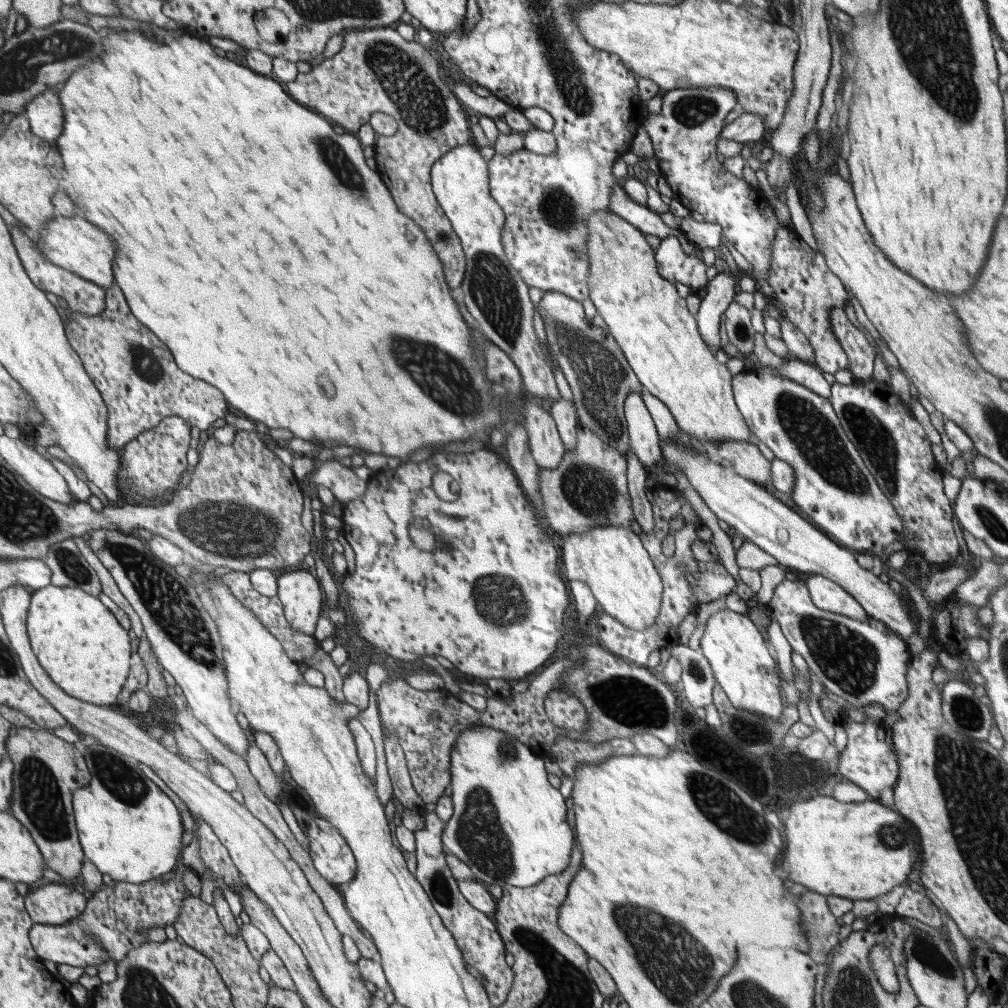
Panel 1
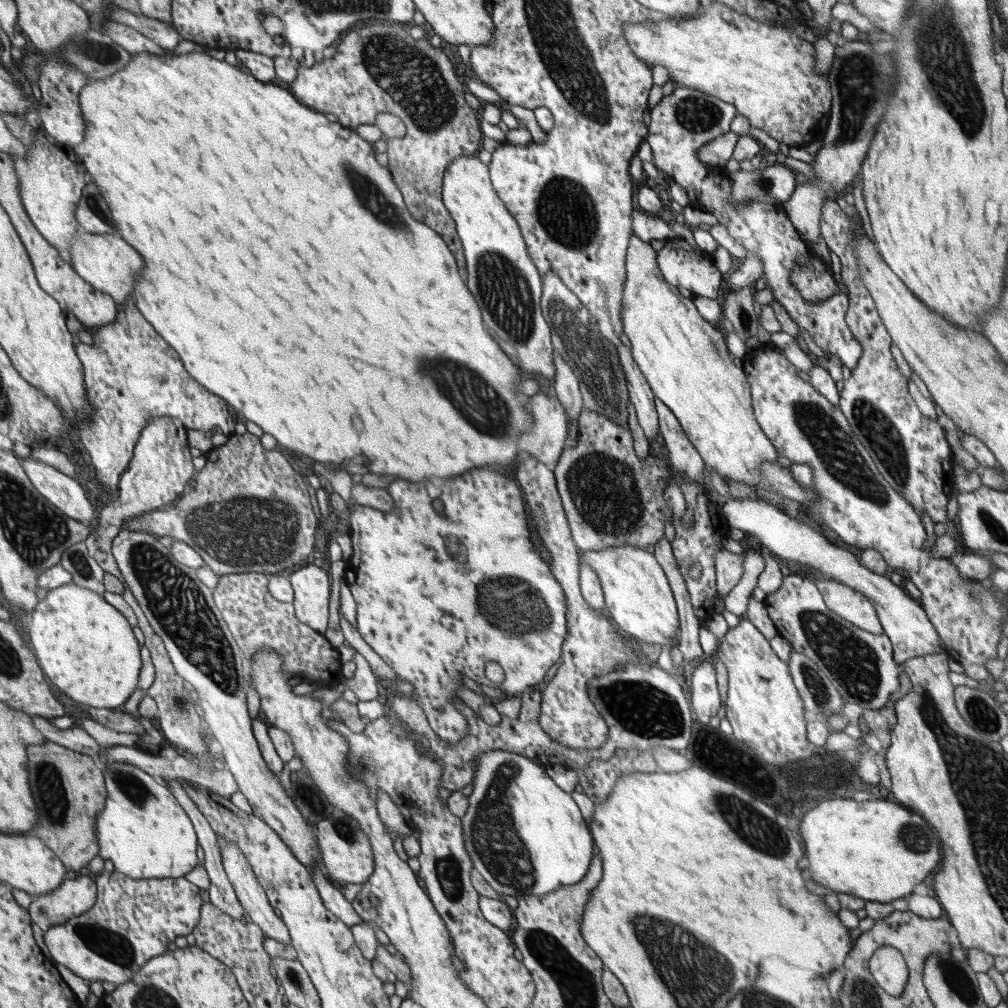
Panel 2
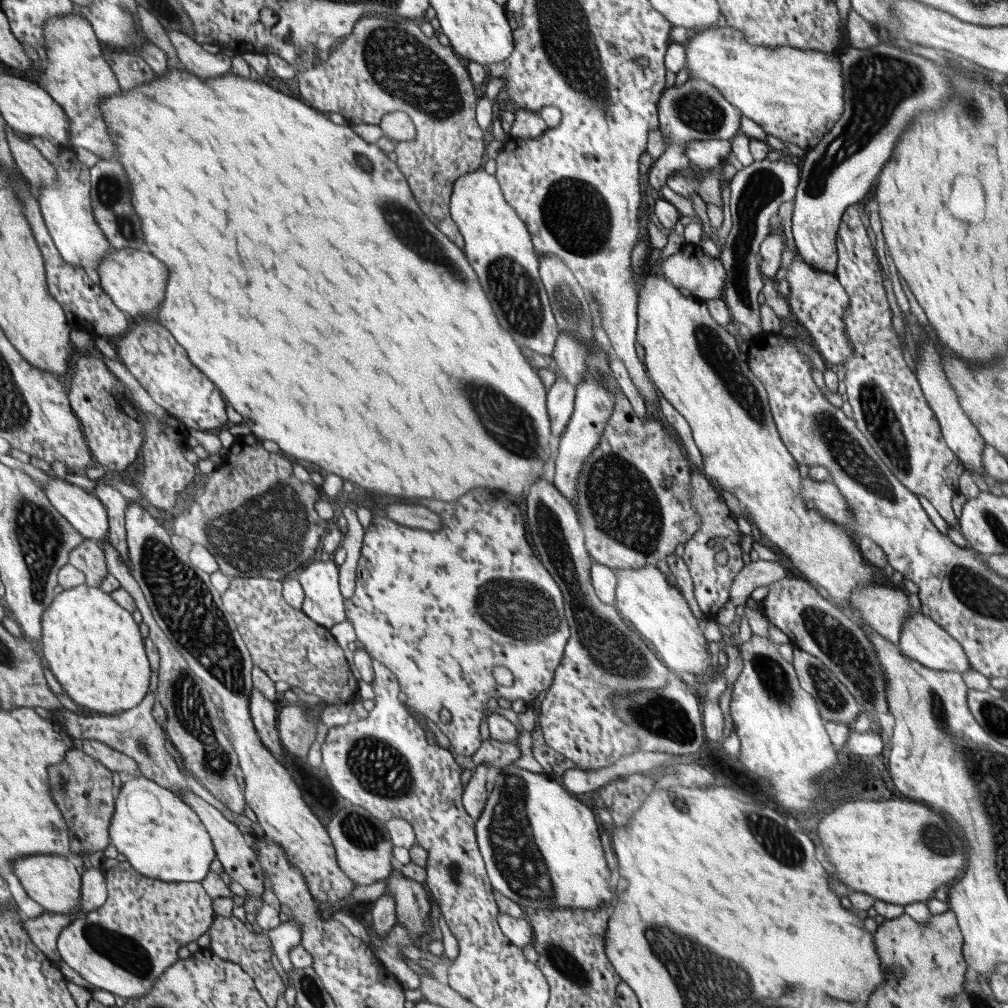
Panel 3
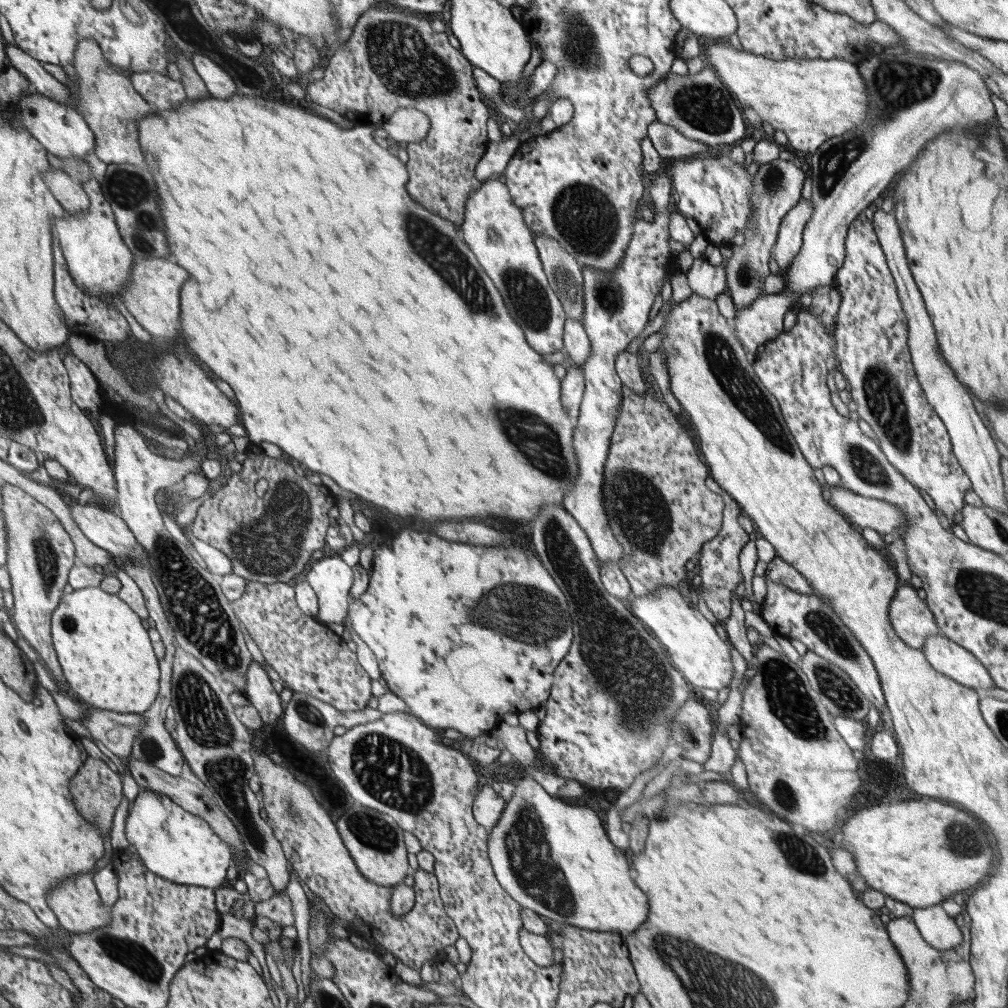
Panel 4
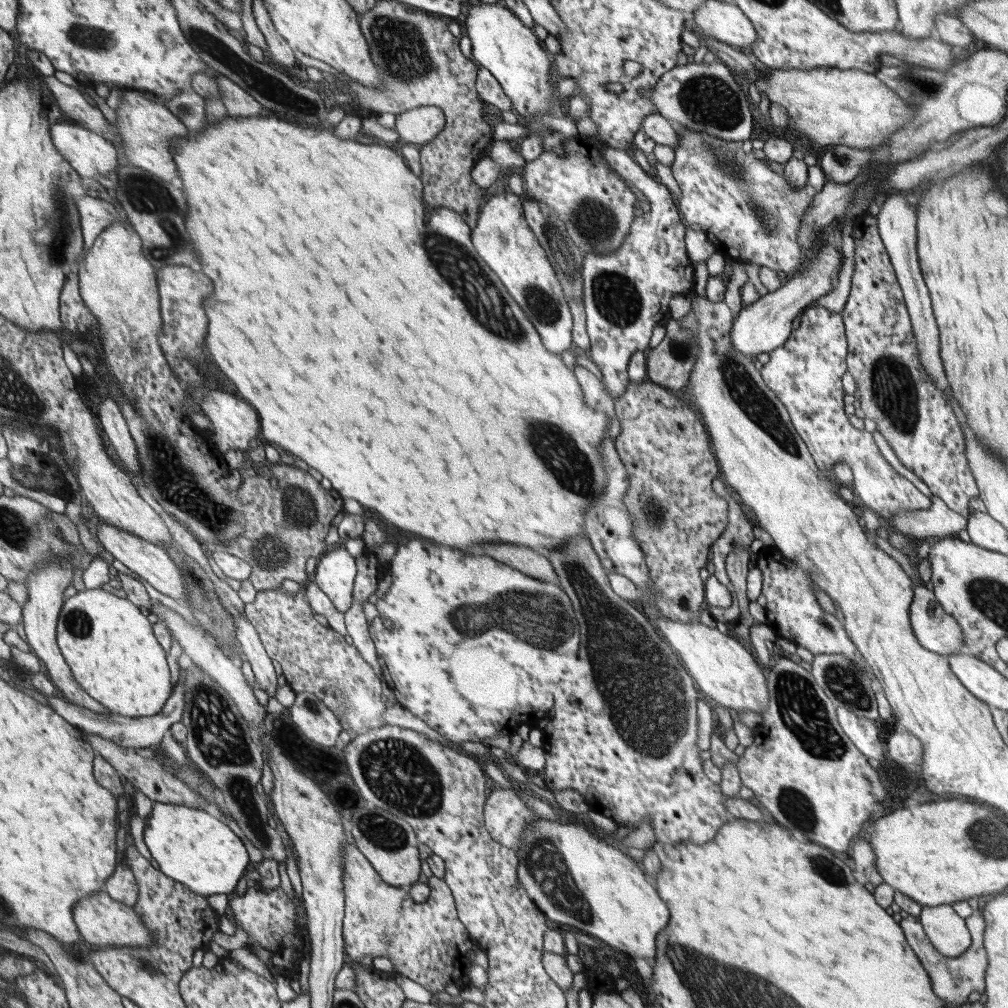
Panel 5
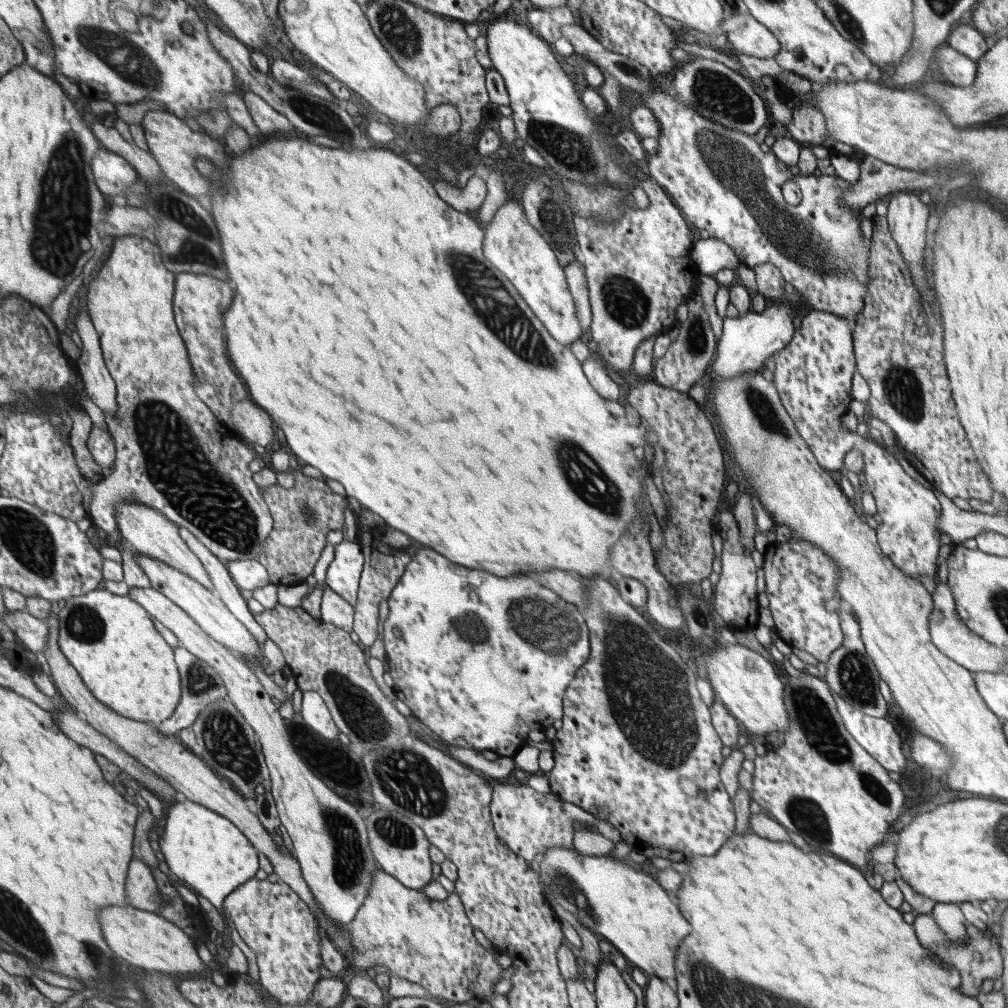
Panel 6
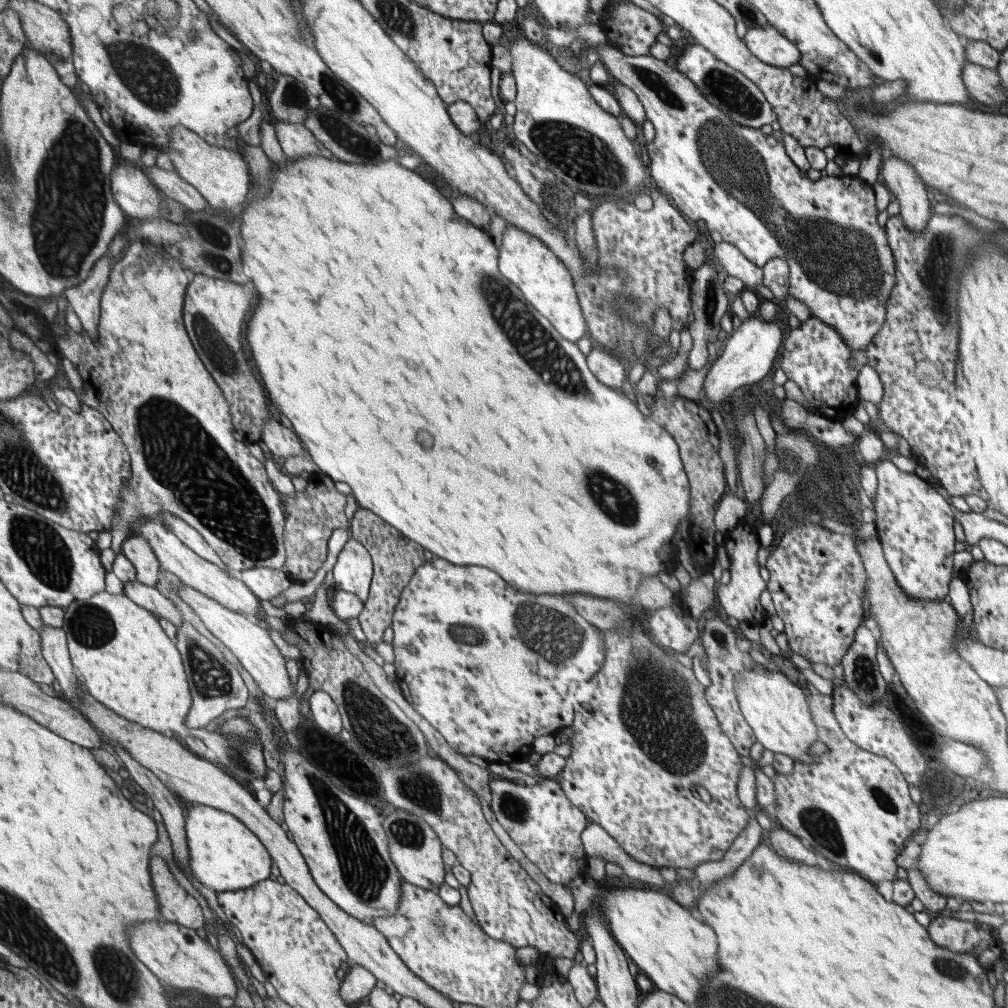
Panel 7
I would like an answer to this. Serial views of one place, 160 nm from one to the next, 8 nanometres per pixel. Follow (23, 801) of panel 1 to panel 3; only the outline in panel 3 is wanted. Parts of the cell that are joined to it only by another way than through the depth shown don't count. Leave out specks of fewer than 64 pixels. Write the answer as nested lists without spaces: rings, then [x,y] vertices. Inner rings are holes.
[[[76,748],[67,751],[67,758],[60,764],[48,767],[51,794],[63,814],[67,827],[82,845],[81,855],[105,850],[110,844],[110,820],[114,813],[114,780],[107,765],[102,766],[95,757]]]

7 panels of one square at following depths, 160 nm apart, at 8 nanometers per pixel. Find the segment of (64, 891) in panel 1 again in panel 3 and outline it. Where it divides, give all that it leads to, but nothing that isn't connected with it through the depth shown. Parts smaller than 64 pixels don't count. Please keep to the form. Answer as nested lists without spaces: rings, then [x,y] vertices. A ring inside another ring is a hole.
[[[88,867],[83,877],[83,898],[81,899],[81,908],[79,915],[86,915],[96,911],[107,902],[108,892],[106,877],[101,868]],[[46,910],[43,916],[36,919],[29,919],[24,929],[31,940],[42,949],[45,954],[54,960],[60,961],[58,940],[59,934],[64,927],[68,927],[76,917],[74,915],[62,915],[59,913],[50,913]]]

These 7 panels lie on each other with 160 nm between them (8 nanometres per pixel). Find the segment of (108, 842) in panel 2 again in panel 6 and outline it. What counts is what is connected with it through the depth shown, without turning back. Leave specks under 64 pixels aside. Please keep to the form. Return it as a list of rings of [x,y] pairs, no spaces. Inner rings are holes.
[[[178,799],[166,814],[163,837],[154,838],[154,846],[164,856],[178,878],[191,884],[224,915],[224,899],[258,872],[258,852],[247,835],[236,825],[212,809],[190,800]]]

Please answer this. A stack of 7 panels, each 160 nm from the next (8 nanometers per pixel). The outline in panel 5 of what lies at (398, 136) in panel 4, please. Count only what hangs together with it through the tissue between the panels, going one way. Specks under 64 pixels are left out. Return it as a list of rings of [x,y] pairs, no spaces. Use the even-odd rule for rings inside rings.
[[[426,105],[398,114],[394,129],[402,143],[419,147],[431,140],[440,140],[445,122],[445,112],[441,108]]]

